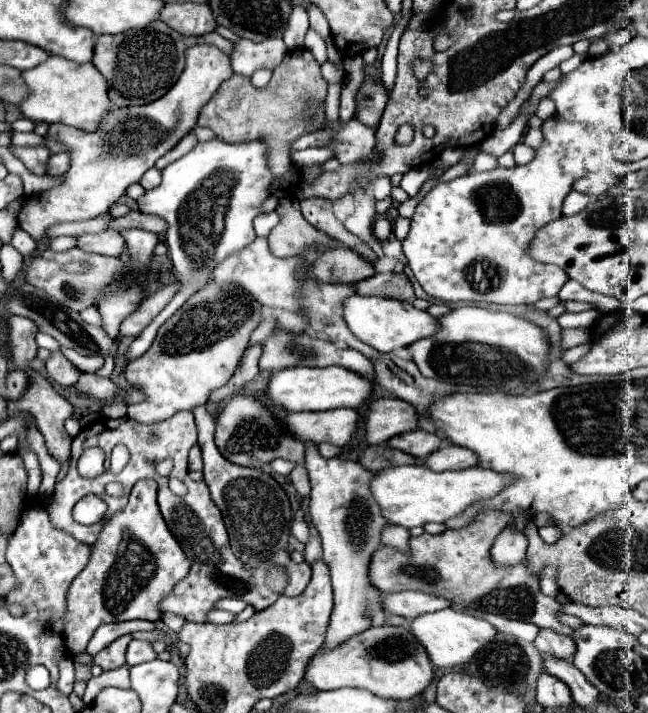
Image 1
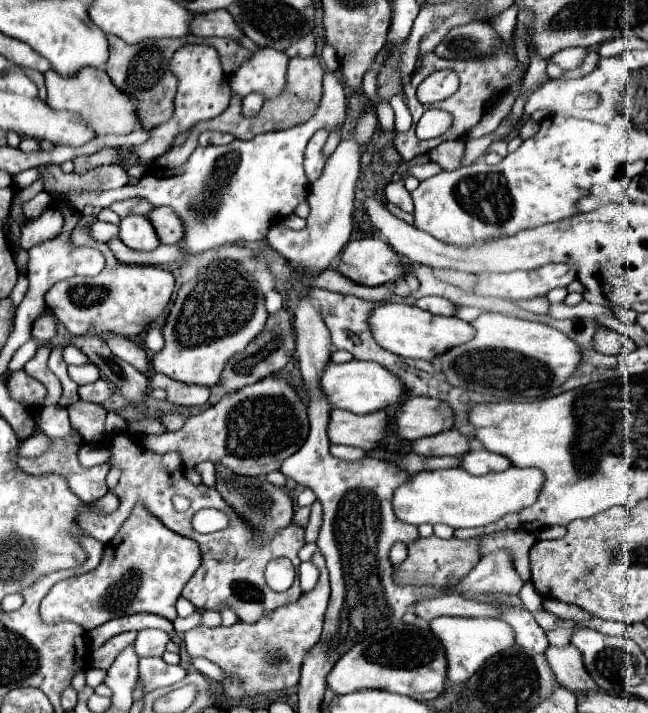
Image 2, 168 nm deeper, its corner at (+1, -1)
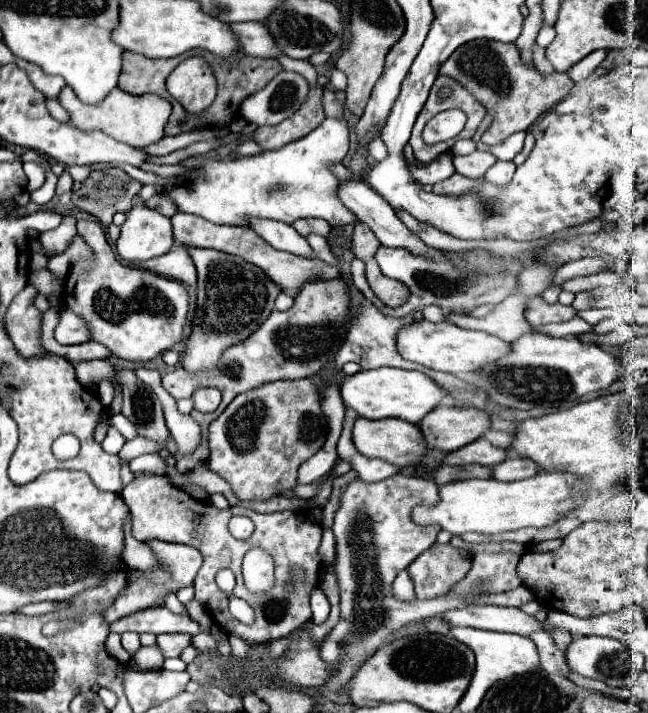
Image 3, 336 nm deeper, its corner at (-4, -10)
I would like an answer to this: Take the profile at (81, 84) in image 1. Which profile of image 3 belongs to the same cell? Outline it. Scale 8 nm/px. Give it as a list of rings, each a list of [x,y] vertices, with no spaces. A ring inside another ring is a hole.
[[[64,87],[62,93],[60,93],[60,105],[70,113],[70,119],[72,119],[72,125],[82,129],[82,131],[96,131],[100,129],[102,133],[110,135],[112,139],[118,139],[120,143],[126,143],[126,145],[132,145],[132,147],[148,147],[156,141],[160,141],[164,137],[164,127],[168,123],[168,117],[170,117],[170,111],[172,111],[172,105],[158,97],[158,95],[130,95],[122,89],[112,89],[110,95],[98,103],[98,105],[86,105],[82,103],[74,91],[70,87]]]

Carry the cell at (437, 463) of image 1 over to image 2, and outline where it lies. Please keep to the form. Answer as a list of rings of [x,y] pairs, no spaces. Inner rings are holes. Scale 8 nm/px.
[[[469,450],[461,456],[459,466],[463,470],[467,470],[469,474],[487,474],[487,472],[507,470],[511,466],[511,462],[507,458],[503,458],[501,454],[493,454],[487,450]]]

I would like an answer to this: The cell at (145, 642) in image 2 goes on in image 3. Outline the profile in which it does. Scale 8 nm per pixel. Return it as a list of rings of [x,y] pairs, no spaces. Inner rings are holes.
[[[186,633],[158,635],[158,647],[162,649],[164,657],[180,657],[180,653],[188,645],[192,645],[192,635],[186,635]]]

